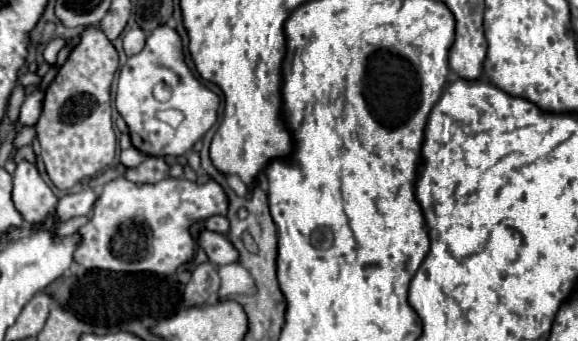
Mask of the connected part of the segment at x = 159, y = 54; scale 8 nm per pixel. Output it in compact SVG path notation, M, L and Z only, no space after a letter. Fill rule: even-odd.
M167 25L157 27L145 43L145 49L133 57L127 59L119 73L119 83L117 83L117 95L115 95L115 107L125 119L131 135L131 143L135 149L139 149L145 155L153 157L165 157L165 155L185 155L217 121L217 107L219 107L219 97L203 87L189 67L185 65L183 59L183 49L181 49L181 39L175 29L169 29ZM157 83L165 83L171 89L169 101L159 103L153 97L153 87ZM159 109L179 109L185 119L177 129L169 127L163 121L157 121L153 117L153 111Z

